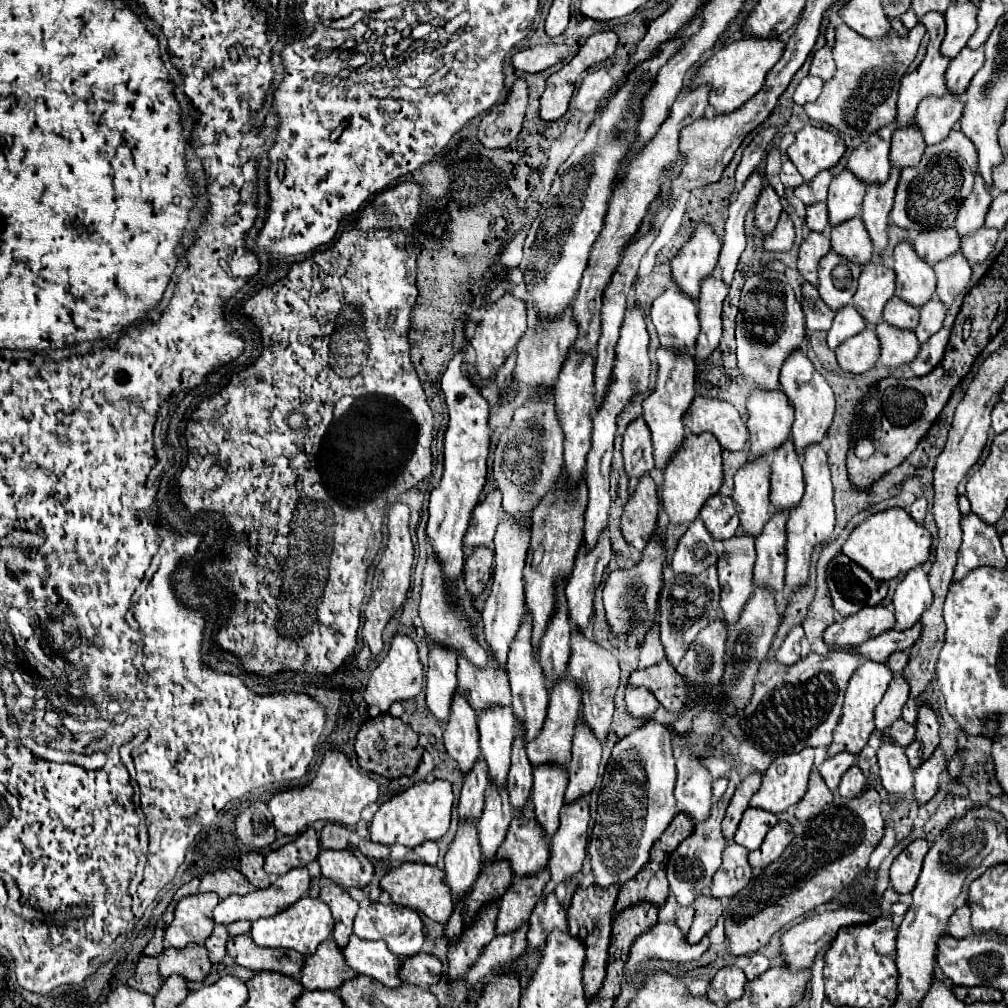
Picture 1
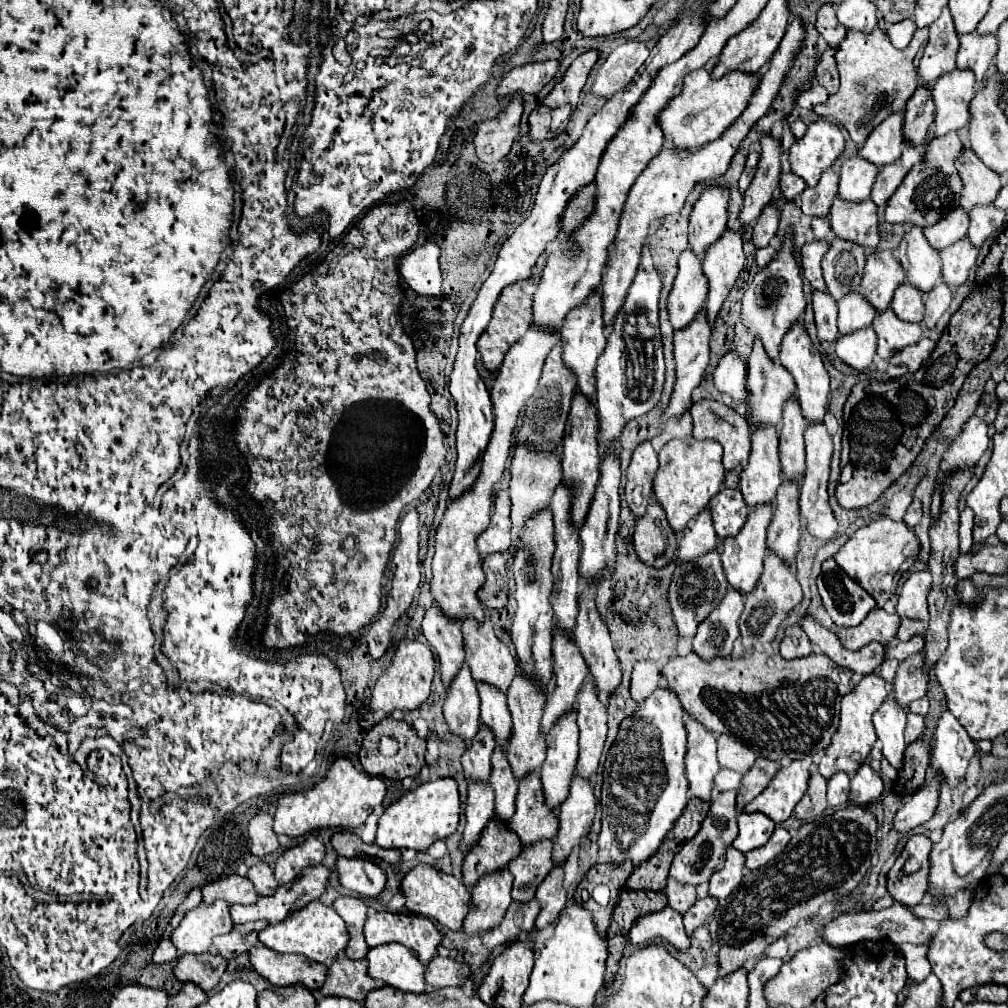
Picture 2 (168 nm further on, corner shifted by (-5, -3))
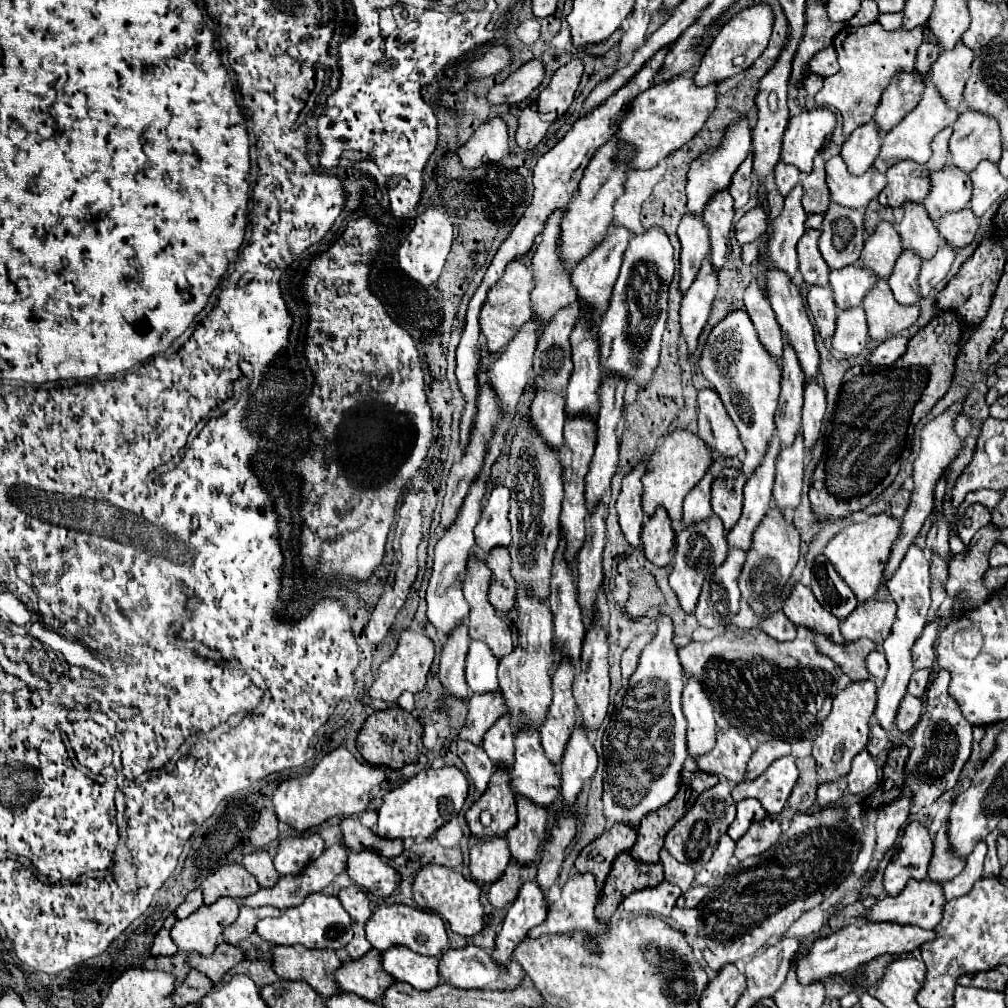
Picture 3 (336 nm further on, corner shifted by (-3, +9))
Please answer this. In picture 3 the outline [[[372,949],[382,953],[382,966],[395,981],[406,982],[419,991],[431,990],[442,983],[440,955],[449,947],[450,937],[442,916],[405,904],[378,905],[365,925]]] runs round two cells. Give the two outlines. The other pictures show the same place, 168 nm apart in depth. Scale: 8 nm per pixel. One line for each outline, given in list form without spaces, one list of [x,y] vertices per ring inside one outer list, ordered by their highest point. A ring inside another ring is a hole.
[[[405,904],[378,905],[365,925],[365,930],[372,949],[377,949],[380,953],[390,950],[392,946],[401,946],[422,956],[438,957],[450,945],[450,937],[442,916]]]
[[[392,946],[382,953],[383,969],[395,981],[406,982],[419,991],[431,990],[442,983],[439,963],[439,956],[422,956],[401,946]]]

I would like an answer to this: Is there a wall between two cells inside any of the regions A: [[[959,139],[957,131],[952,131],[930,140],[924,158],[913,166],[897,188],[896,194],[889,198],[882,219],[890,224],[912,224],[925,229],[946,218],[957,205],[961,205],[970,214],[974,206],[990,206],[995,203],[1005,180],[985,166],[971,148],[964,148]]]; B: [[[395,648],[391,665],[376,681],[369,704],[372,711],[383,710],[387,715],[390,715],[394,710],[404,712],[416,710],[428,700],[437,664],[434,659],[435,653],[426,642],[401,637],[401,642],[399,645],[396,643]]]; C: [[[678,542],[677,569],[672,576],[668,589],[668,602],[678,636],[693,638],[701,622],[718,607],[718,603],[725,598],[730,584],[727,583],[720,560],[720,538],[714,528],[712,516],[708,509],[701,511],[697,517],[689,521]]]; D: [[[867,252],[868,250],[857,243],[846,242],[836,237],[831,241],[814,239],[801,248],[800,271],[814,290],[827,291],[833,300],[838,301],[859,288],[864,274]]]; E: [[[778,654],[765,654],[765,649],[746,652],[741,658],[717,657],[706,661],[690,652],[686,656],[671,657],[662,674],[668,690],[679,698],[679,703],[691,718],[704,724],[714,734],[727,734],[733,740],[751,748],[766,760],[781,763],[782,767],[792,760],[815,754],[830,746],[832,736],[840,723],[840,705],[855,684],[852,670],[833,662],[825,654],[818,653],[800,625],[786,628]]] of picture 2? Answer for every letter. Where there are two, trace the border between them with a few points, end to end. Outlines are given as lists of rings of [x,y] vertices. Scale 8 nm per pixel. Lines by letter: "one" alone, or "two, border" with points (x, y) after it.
A: two, border (964, 148), (954, 161), (961, 181), (960, 204)
B: one
C: two, border (718, 550), (709, 551), (699, 557), (694, 557), (690, 561), (678, 563)
D: two, border (830, 241), (829, 247), (820, 261), (826, 290)
E: two, border (816, 651), (792, 659), (786, 659), (778, 653)

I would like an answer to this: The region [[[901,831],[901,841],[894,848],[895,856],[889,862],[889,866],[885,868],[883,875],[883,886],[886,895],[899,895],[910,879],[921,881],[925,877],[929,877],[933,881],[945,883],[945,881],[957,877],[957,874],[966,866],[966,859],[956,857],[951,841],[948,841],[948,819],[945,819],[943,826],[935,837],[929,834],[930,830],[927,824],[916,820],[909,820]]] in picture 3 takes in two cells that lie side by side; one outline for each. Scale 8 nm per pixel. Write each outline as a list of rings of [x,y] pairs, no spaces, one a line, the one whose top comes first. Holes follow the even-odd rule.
[[[945,819],[937,835],[933,837],[933,852],[928,866],[927,877],[933,881],[945,883],[945,881],[957,877],[957,874],[965,866],[966,859],[956,857],[951,841],[948,841],[948,819]]]
[[[909,820],[901,831],[901,841],[894,848],[895,856],[883,875],[888,896],[899,895],[910,879],[924,880],[933,852],[933,837],[927,824]]]

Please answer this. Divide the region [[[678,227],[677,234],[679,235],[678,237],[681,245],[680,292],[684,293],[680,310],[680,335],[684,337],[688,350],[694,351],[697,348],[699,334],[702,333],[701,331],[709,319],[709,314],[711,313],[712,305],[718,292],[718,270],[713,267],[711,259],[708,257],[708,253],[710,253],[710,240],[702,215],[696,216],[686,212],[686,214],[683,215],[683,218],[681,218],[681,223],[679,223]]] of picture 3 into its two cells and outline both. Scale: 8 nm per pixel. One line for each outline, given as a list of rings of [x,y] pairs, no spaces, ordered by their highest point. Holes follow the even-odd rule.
[[[686,212],[678,227],[677,234],[681,245],[680,292],[687,293],[687,289],[697,277],[703,260],[710,253],[710,240],[702,215],[696,216]]]
[[[706,257],[681,302],[680,335],[684,337],[689,351],[697,348],[699,334],[709,319],[718,287],[718,270],[713,267],[711,259]]]

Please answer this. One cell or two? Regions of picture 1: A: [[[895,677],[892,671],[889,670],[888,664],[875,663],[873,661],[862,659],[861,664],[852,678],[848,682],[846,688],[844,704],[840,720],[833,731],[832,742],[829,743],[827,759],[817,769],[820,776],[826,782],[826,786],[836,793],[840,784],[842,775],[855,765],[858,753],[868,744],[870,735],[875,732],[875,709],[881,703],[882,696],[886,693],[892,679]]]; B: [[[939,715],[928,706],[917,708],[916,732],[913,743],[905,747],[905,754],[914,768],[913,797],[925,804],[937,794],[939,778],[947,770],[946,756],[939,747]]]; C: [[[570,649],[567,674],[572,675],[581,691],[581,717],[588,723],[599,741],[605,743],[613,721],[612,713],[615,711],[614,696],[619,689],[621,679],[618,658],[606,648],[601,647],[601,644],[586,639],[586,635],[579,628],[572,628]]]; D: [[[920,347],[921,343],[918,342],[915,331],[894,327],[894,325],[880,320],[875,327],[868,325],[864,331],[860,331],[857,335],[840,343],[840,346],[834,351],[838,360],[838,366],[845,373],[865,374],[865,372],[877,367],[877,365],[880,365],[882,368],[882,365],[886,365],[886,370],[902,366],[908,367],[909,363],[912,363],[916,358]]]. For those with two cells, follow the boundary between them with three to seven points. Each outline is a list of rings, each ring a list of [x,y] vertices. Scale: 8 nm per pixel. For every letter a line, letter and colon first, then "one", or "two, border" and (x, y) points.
A: two, border (828, 756), (842, 751), (853, 753), (856, 756)
B: two, border (938, 745), (928, 758), (915, 770)
C: one
D: two, border (874, 327), (879, 347), (878, 364)

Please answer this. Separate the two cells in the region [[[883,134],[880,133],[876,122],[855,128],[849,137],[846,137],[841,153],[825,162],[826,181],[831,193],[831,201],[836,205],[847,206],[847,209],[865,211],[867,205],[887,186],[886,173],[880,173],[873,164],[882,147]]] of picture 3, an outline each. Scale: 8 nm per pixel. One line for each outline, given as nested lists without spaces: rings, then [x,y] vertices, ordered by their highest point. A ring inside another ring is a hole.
[[[874,121],[855,128],[846,137],[840,156],[851,174],[863,175],[873,167],[882,147],[882,137]]]
[[[840,155],[829,158],[825,169],[831,201],[847,209],[865,211],[869,202],[878,199],[888,182],[886,173],[880,173],[875,167],[863,175],[851,174]]]

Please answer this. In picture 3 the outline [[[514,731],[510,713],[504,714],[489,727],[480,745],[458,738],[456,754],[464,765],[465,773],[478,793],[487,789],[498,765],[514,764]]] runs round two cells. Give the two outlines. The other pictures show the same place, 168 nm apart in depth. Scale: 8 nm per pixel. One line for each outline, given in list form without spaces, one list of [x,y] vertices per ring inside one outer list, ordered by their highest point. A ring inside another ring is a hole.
[[[510,713],[504,714],[489,727],[480,745],[497,766],[511,767],[514,764],[514,731],[510,724]]]
[[[458,738],[456,754],[464,765],[465,773],[472,781],[478,793],[483,793],[487,789],[490,778],[496,770],[496,762],[487,757],[485,749],[474,742]]]

